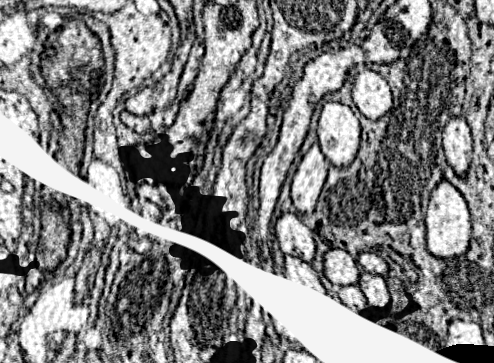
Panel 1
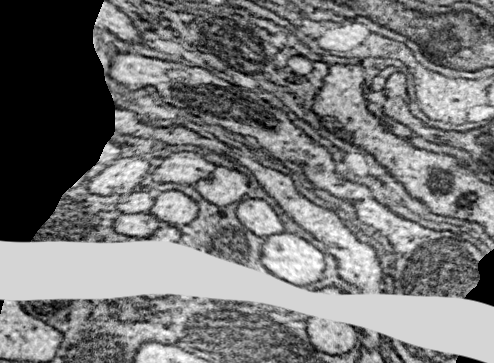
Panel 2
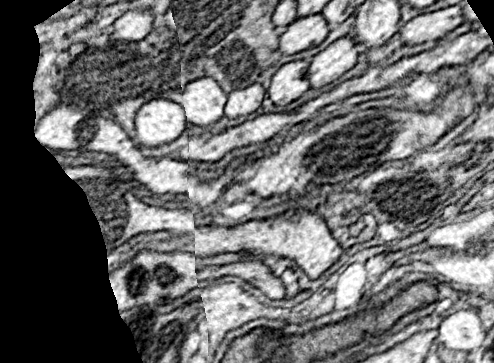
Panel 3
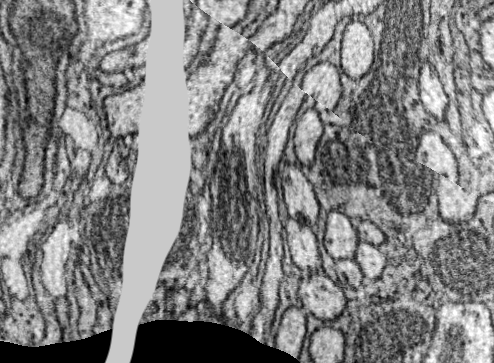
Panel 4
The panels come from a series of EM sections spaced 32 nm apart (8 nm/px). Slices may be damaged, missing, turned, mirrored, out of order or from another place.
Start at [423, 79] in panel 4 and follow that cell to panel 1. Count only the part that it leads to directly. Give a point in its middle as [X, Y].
[458, 137]

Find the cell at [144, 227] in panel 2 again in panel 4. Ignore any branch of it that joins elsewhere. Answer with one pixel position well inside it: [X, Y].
[373, 261]

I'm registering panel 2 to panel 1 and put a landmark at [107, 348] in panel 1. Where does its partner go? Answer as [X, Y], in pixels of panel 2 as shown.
[198, 4]

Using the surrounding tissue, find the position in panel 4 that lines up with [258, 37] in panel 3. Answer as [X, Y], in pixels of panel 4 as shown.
[360, 203]

